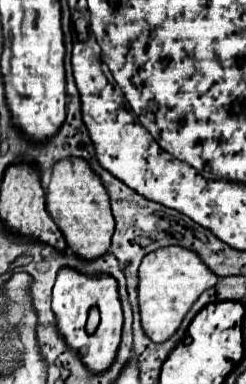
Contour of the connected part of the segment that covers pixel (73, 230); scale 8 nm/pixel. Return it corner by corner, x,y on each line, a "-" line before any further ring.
63,158
53,166
51,182
47,186
47,210
75,254
93,260
109,250
115,228
109,194
83,158

